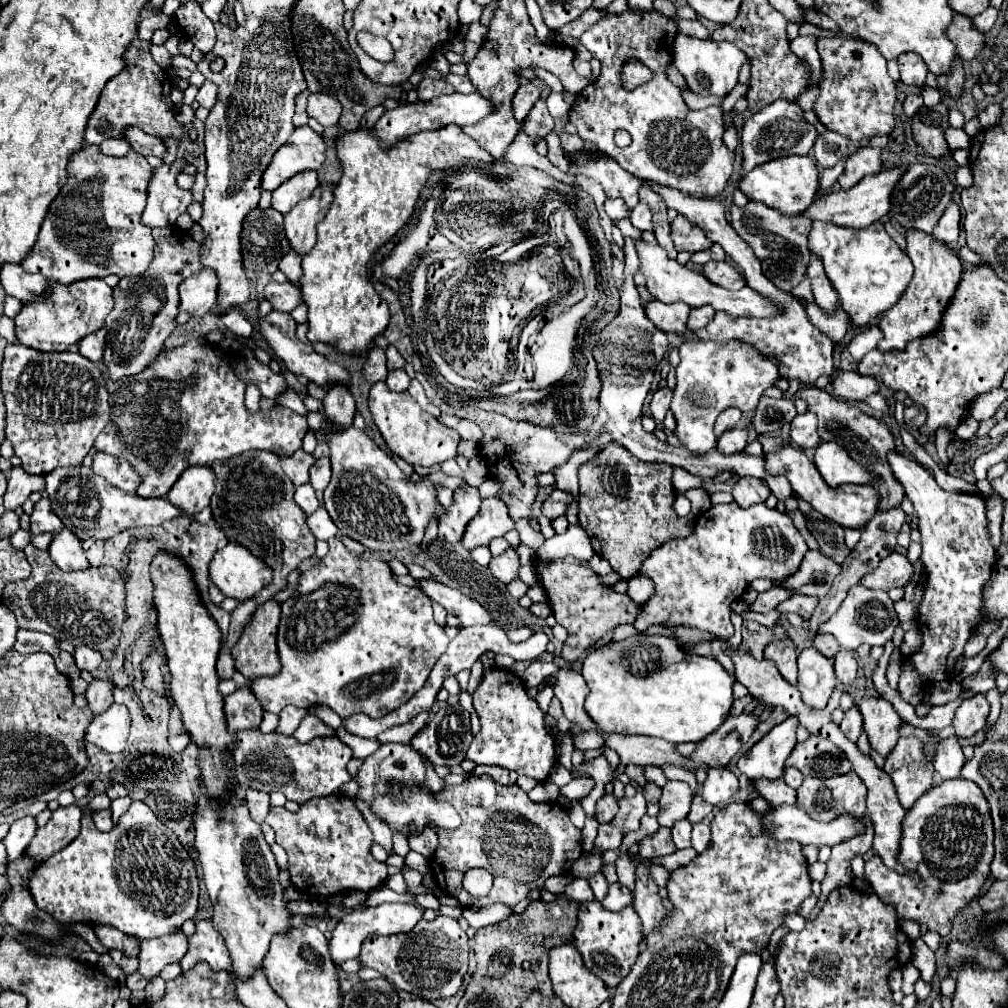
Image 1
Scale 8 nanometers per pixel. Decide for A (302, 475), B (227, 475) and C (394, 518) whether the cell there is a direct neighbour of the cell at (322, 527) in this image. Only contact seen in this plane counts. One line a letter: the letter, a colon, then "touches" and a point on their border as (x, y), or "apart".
A: apart
B: touches (310, 529)
C: touches (332, 520)

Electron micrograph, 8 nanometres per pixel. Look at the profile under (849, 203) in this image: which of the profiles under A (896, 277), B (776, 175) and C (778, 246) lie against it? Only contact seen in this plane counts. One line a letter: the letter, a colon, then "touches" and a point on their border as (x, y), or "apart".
A: touches (846, 225)
B: touches (811, 204)
C: touches (806, 216)

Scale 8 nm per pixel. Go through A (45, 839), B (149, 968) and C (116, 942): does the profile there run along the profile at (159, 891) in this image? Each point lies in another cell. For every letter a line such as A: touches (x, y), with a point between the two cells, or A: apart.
A: touches (69, 842)
B: touches (160, 936)
C: touches (113, 926)

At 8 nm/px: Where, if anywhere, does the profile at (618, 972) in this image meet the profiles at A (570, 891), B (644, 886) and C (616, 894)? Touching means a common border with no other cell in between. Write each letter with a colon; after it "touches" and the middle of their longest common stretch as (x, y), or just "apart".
A: touches (587, 902)
B: touches (639, 917)
C: touches (612, 910)

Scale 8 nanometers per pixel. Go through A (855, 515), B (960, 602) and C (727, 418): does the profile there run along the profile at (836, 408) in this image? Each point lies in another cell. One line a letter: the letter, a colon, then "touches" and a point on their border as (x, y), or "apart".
A: touches (878, 499)
B: touches (892, 475)
C: apart

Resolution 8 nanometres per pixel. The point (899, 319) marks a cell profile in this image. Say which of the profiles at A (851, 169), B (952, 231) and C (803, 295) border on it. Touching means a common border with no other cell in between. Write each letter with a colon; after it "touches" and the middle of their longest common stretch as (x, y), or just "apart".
A: apart
B: touches (940, 239)
C: apart

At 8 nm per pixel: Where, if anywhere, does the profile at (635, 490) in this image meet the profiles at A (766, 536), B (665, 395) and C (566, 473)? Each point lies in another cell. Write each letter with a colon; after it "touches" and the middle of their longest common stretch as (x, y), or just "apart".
A: touches (666, 541)
B: apart
C: touches (577, 474)

